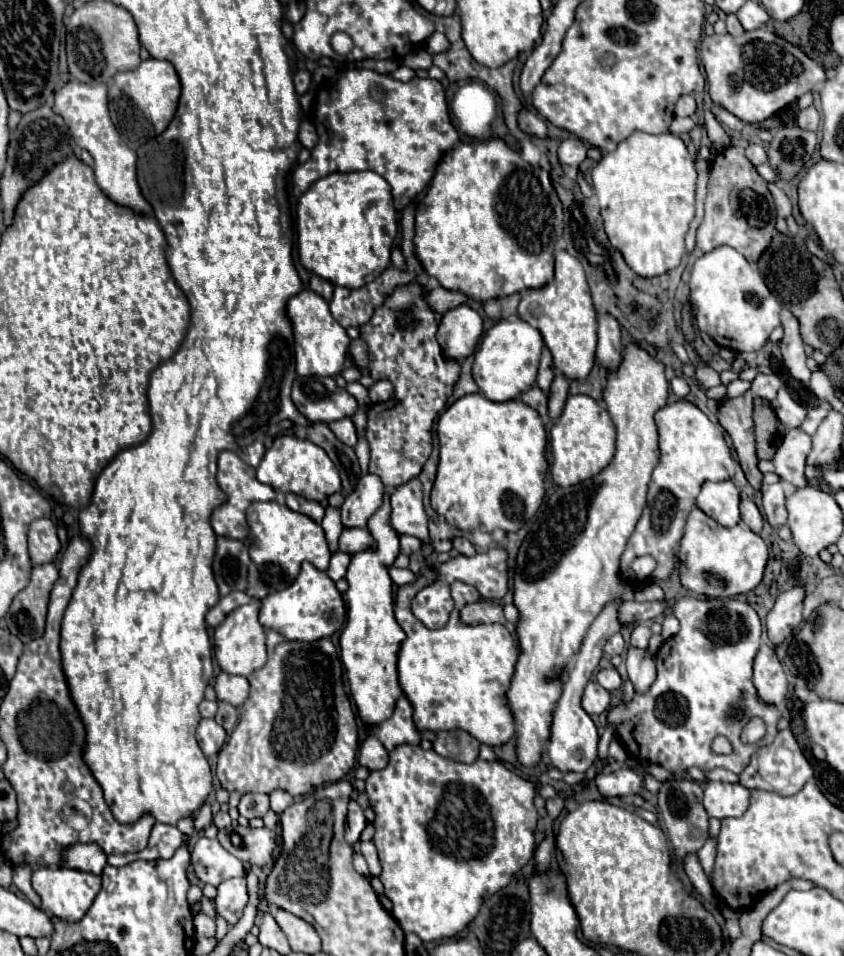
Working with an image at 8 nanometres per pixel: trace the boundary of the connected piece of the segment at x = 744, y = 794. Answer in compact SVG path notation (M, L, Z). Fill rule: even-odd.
M707 782L703 806L713 818L737 818L749 806L749 790L741 784Z

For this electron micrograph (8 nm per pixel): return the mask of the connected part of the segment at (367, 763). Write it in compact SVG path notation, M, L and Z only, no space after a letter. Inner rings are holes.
M369 734L367 740L361 744L359 750L359 764L369 768L369 770L381 770L383 766L387 766L387 750L385 746L377 740L375 734Z

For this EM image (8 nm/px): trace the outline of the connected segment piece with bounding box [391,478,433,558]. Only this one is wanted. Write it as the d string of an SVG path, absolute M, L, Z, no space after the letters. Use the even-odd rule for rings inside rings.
M411 480L391 492L391 526L399 536L415 536L421 540L421 554L433 554L427 532L427 514L423 510L423 492L419 480Z

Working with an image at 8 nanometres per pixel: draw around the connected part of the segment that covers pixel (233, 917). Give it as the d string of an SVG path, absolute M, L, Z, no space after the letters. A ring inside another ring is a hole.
M229 878L217 886L215 908L231 926L241 918L247 902L249 896L247 896L245 878Z

